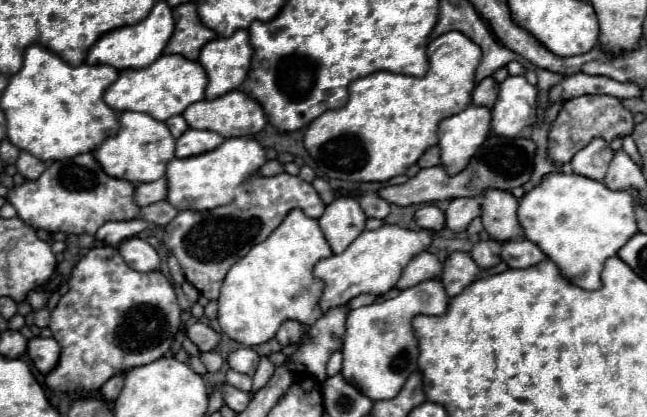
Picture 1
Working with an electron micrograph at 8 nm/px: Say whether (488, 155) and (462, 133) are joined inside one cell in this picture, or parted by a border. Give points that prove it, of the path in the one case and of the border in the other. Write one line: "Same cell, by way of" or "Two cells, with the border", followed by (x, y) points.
Two cells, with the border (463, 170), (490, 135)

